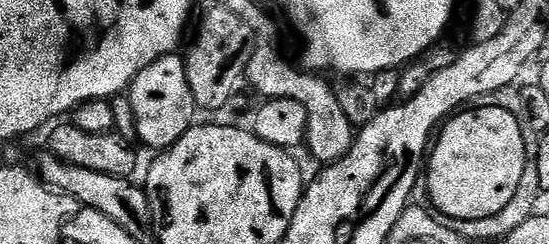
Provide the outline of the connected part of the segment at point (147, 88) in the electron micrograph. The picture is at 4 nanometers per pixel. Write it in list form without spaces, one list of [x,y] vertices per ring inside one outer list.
[[[177,53],[164,55],[159,61],[147,65],[147,69],[143,69],[138,73],[135,81],[128,89],[127,98],[135,117],[137,139],[140,142],[145,142],[153,150],[153,153],[168,151],[169,148],[174,147],[179,141],[179,137],[183,137],[183,133],[187,133],[189,128],[194,126],[196,119],[193,118],[199,115],[197,102],[195,102],[191,93],[191,85],[187,85],[185,60]]]

